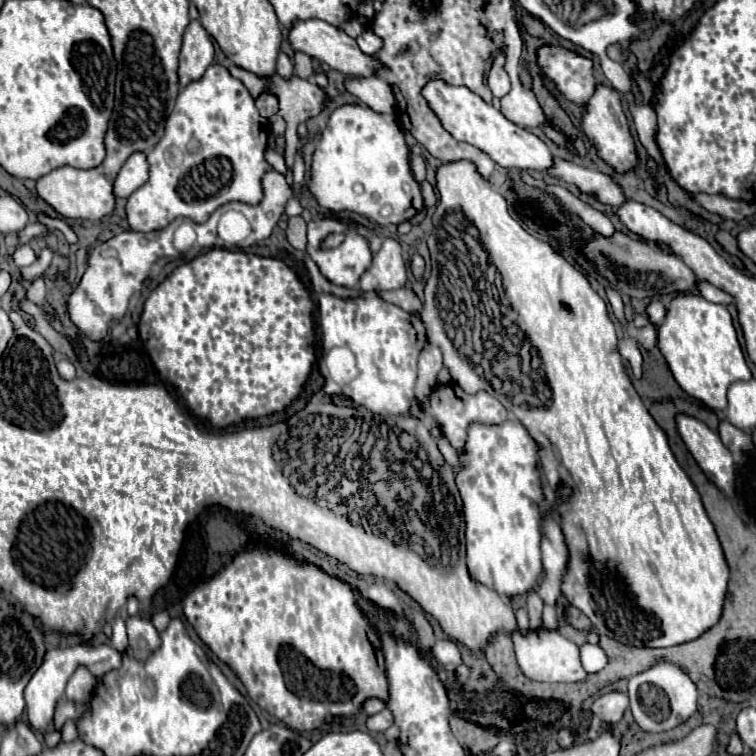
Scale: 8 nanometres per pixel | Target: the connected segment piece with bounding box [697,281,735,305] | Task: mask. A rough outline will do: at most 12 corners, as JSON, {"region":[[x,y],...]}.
{"region":[[699,281],[697,289],[707,301],[731,305],[735,303],[729,293],[719,287]]}

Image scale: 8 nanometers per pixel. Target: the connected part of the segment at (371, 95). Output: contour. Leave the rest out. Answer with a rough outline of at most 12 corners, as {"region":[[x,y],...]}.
{"region":[[377,77],[345,79],[345,89],[377,113],[393,113],[391,87]]}

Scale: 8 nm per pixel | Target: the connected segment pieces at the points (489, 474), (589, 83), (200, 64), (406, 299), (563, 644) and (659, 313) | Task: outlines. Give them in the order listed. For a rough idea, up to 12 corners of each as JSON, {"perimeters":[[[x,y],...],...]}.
{"perimeters":[[[471,425],[457,487],[466,565],[501,597],[539,573],[537,445]],[[545,45],[537,61],[565,99],[583,105],[595,91],[589,59]],[[199,21],[183,35],[179,85],[199,81],[213,61],[213,43]],[[411,287],[379,293],[385,301],[409,313],[421,311],[421,301]],[[549,629],[511,633],[526,677],[586,678],[579,647]],[[661,301],[647,307],[649,323],[659,327],[665,321],[667,307]]]}

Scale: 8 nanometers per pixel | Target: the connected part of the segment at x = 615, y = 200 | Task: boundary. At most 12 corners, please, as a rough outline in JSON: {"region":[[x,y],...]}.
{"region":[[555,157],[551,175],[599,203],[619,207],[625,193],[597,169]]}

